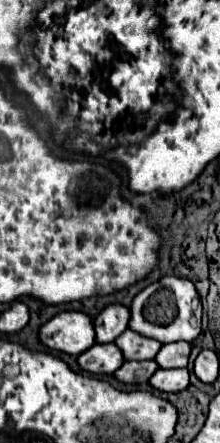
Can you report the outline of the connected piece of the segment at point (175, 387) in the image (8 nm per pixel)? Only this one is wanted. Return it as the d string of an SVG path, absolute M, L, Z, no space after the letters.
M158 369L150 377L150 385L166 393L178 393L188 387L188 369Z

